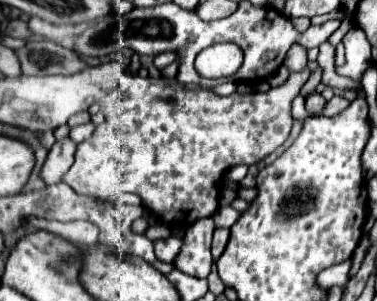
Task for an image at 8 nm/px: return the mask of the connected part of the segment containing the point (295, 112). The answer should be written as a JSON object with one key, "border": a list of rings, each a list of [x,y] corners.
{"border":[[[298,95],[298,97],[294,99],[294,103],[292,103],[292,117],[298,119],[298,121],[306,121],[306,119],[312,117],[312,115],[306,111],[305,99],[302,99],[300,95]]]}

